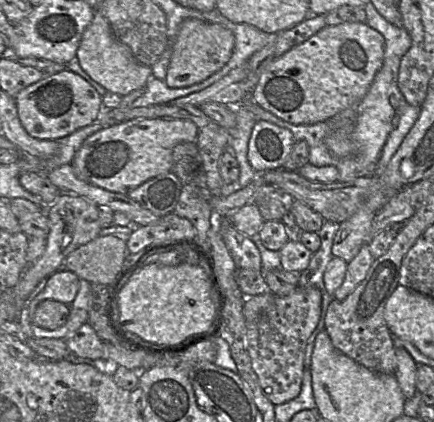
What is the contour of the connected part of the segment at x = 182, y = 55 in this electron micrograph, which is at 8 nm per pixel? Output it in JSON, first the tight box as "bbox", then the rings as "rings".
{"bbox":[164,19,234,88],"rings":[[[186,19],[171,42],[172,55],[164,79],[169,88],[185,88],[200,83],[219,71],[230,59],[234,48],[233,33],[218,24]]]}

